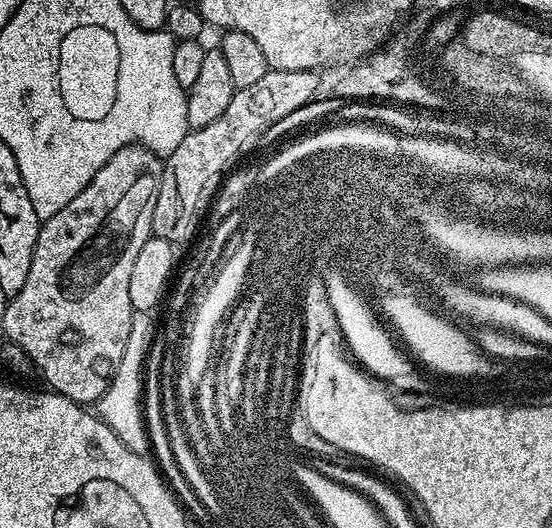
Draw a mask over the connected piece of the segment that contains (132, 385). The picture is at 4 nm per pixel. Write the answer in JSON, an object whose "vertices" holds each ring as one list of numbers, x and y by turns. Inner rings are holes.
{"vertices":[[135,312,131,317,131,329,129,330,129,342,125,346,125,354,119,363,119,369,115,371,115,377,111,380,111,387,107,393,97,401,98,415,129,446,129,450,146,453,149,445,147,443,147,430,143,422,143,409,145,397,143,394,143,374,145,365,148,363,148,352,153,339,152,317,145,312]]}

